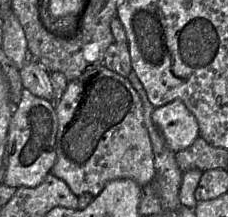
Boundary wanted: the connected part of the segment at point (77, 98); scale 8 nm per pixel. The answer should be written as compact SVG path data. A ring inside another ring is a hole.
M92 64L76 79L68 82L58 101L54 101L57 116L56 160L50 173L63 180L77 197L89 193L96 197L106 184L117 179L131 179L141 187L156 176L154 153L144 125L142 100L128 78L109 70L104 64Z

